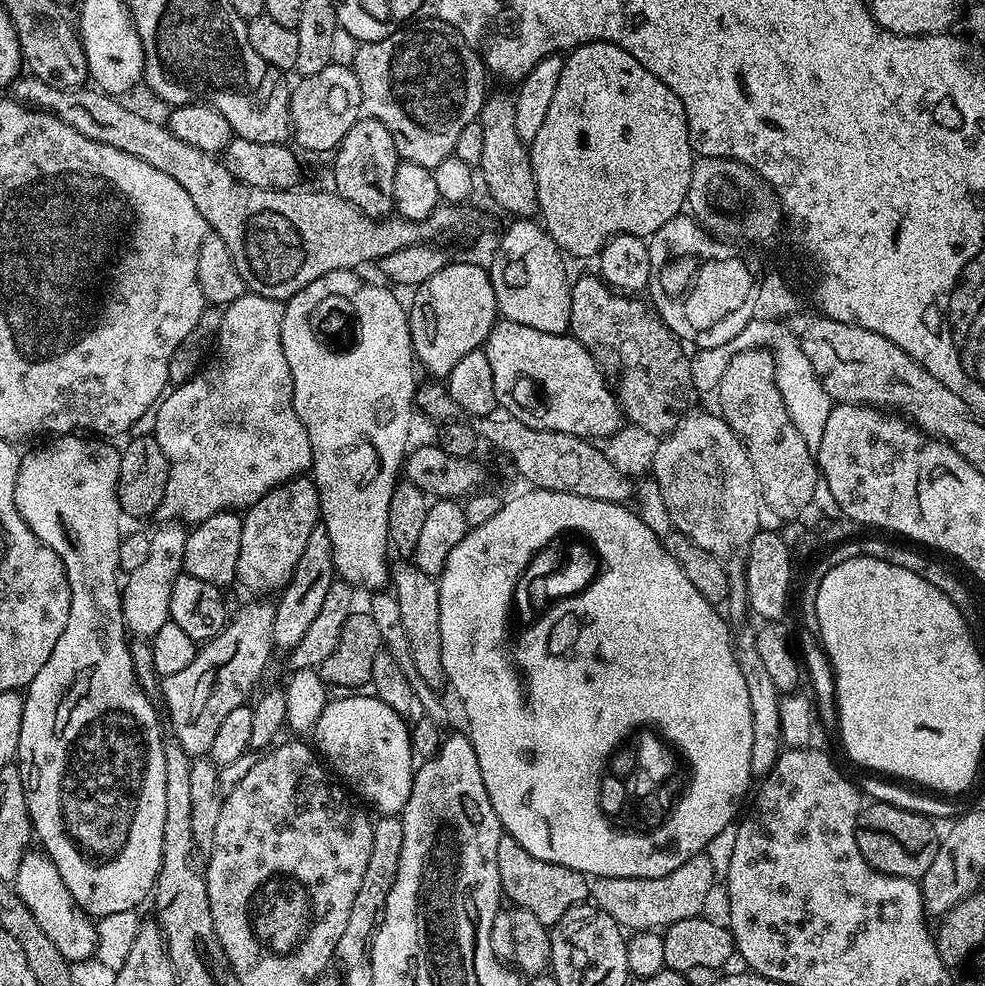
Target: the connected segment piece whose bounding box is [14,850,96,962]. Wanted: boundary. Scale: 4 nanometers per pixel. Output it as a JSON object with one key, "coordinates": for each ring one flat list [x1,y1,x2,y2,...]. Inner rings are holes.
{"coordinates":[[29,850,24,853,22,866,18,866,14,887,18,898,26,904,27,910,33,914,43,933,54,942,67,961,93,959,96,951,96,925,93,917,83,912,74,902,74,894,66,890,66,882,62,882,62,874,58,874,47,852]]}

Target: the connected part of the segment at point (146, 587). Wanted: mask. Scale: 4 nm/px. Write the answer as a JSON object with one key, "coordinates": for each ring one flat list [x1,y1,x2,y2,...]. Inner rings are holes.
{"coordinates":[[164,522,156,533,148,536,150,555,146,562,138,566,138,570,127,573,122,584,122,614,124,627,133,637,151,638,162,630,170,614,170,590,174,582,184,572,184,554,186,552,186,538,188,532,180,522]]}

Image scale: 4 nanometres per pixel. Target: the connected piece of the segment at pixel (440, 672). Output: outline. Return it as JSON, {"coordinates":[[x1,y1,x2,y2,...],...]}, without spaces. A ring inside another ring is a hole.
{"coordinates":[[414,562,393,563,390,568,390,592,396,597,398,609,401,615,402,627,406,632,407,641,410,644,411,657,414,660,418,674,426,680,428,686,439,689,445,679,444,667,442,666,442,634,438,626,438,590,437,581,433,577,422,574]]}

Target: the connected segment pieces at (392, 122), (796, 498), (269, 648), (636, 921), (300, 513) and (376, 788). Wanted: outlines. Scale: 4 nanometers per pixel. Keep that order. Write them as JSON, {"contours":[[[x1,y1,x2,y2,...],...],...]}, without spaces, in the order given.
{"contours":[[[419,19,386,38,361,43,350,66,356,71,358,86,362,86,363,111,390,130,397,157,418,166,434,169,438,162,442,162,442,158,453,155,458,134,462,134,464,127,478,119,480,107,486,99,483,60,476,49,460,37,458,30,454,30,454,26,441,20]],[[749,350,737,354,730,362,730,366,723,375,718,389,720,396,719,415,724,417,726,423,740,436,744,447,750,454,750,462,756,471,756,477,760,483,763,503,776,516,781,516,781,521,791,521,799,517,800,511,807,506,816,496,815,484,818,479,818,464,814,459,814,452,802,434,794,428,783,401,775,384,775,362,773,353,768,350]],[[252,598,244,602,223,628,197,647,194,662,190,662,186,670,163,677,162,692,164,688,164,704,168,707,166,720,172,723,171,735,178,738,193,758,203,757,208,752,214,734,218,734,218,726,222,726,230,710,245,703,244,695,259,682,274,653,272,623,276,606,264,600,267,599]],[[701,854,690,858,686,862,682,862,682,866,678,866,678,870,670,870,670,874,666,874,662,878,602,878,601,876,595,877,590,884,590,900,591,903,595,904,596,907,601,908,606,914,610,914,610,918,614,918,614,922,620,924,621,929,624,930,663,930,668,925,674,922,682,922,686,918,691,916,699,916,705,910,704,903,708,900,708,895,712,892,712,883,716,880,716,868,712,865,712,860,708,857,708,854]],[[307,475,296,476,270,490,258,502,254,502,242,516,242,538,238,550,236,580,252,594,279,593,292,577,306,538,320,519,320,496,316,492,315,480]],[[376,696,338,698,327,701,314,727,315,747,327,767,337,777,340,775,339,779,369,809,377,808,380,816,397,815,412,789,413,773,404,772,413,767,412,737,409,725,400,720,401,713,390,710]]]}

